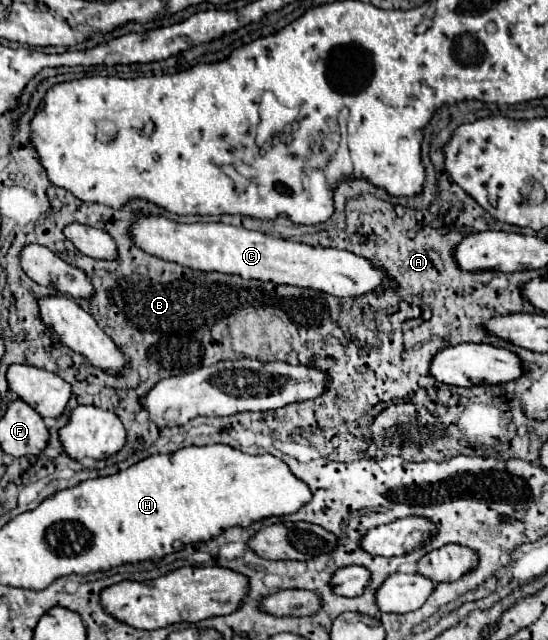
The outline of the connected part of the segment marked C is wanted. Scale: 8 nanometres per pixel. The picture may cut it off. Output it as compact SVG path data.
M139 216L131 228L133 242L161 260L169 260L191 270L237 274L251 280L269 280L275 284L291 284L299 288L319 290L337 298L357 298L367 292L385 292L395 288L385 268L377 268L371 260L349 250L315 248L291 240L275 238L263 232L251 232L229 224L177 224L163 216Z

